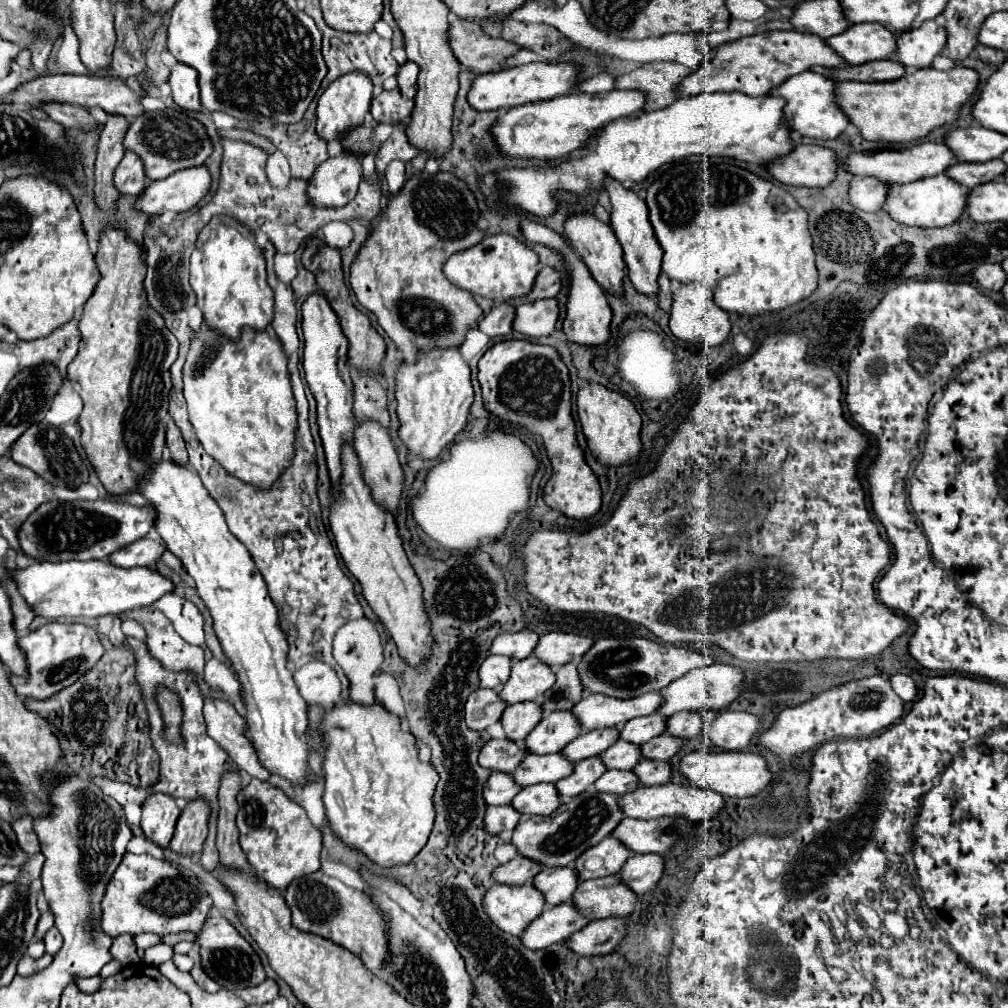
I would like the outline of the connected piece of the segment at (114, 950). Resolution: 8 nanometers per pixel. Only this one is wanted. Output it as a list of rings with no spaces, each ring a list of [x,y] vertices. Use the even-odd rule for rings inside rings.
[[[124,935],[124,937],[114,937],[110,953],[114,959],[118,959],[124,967],[128,965],[136,965],[138,963],[138,955],[136,955],[136,945],[134,945],[134,937],[132,935]]]

